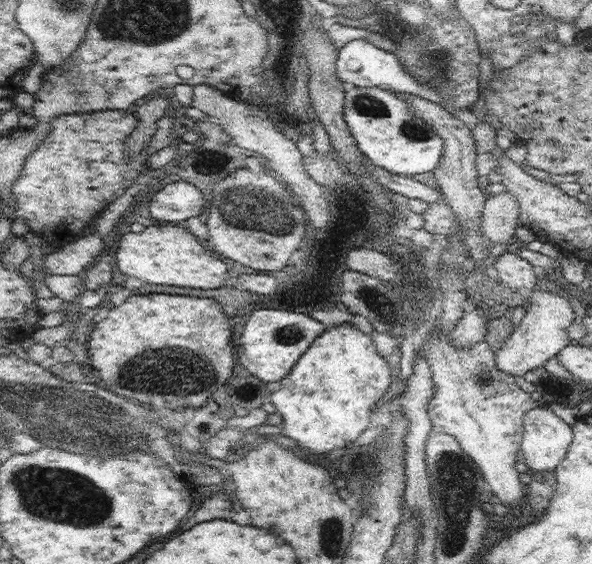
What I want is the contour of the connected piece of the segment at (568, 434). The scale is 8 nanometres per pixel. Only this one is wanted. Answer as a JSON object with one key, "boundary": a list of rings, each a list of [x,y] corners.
{"boundary":[[[543,403],[523,417],[522,455],[529,471],[555,472],[573,440],[572,426]]]}

